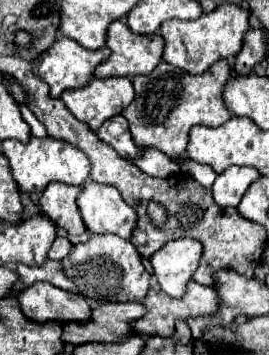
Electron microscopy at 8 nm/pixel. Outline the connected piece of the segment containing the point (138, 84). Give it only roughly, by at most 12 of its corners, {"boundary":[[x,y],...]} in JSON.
{"boundary":[[162,60],[132,80],[136,144],[184,154],[192,126],[232,118],[232,66],[200,76]]}

